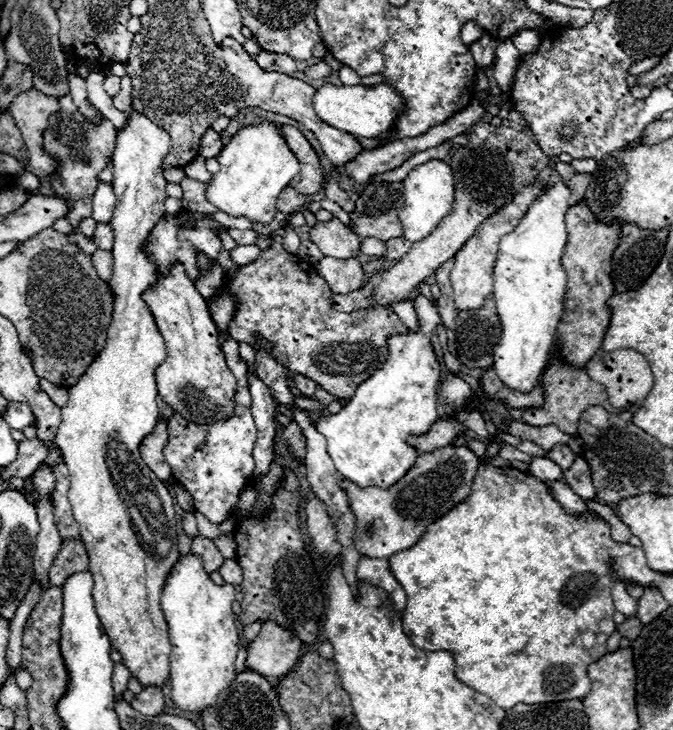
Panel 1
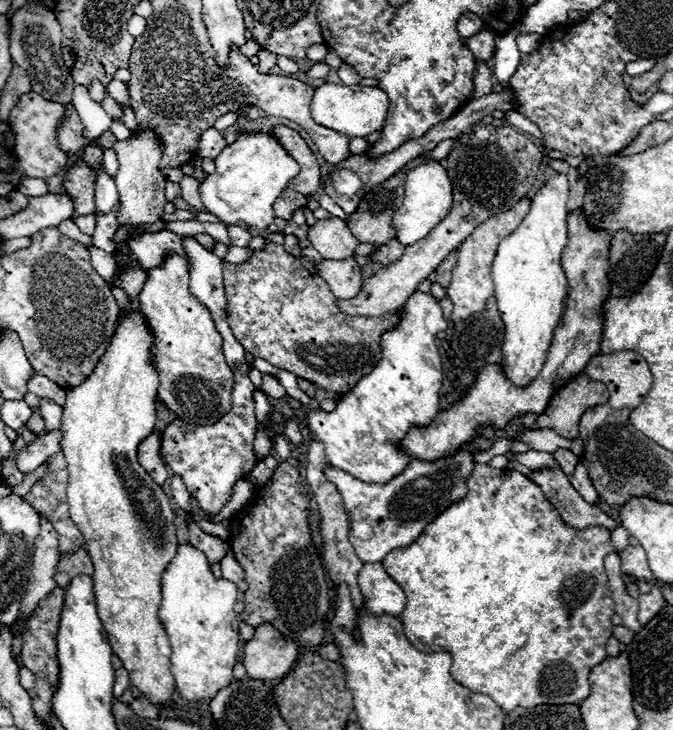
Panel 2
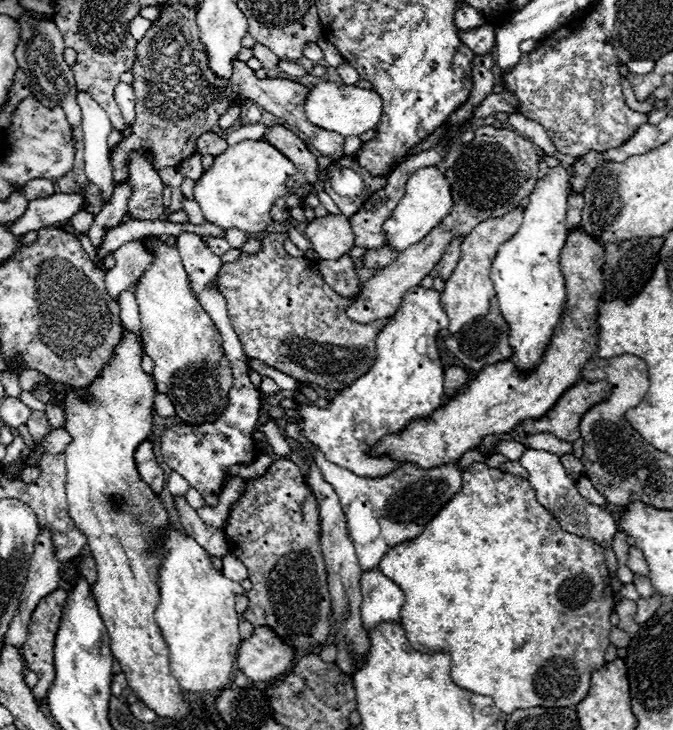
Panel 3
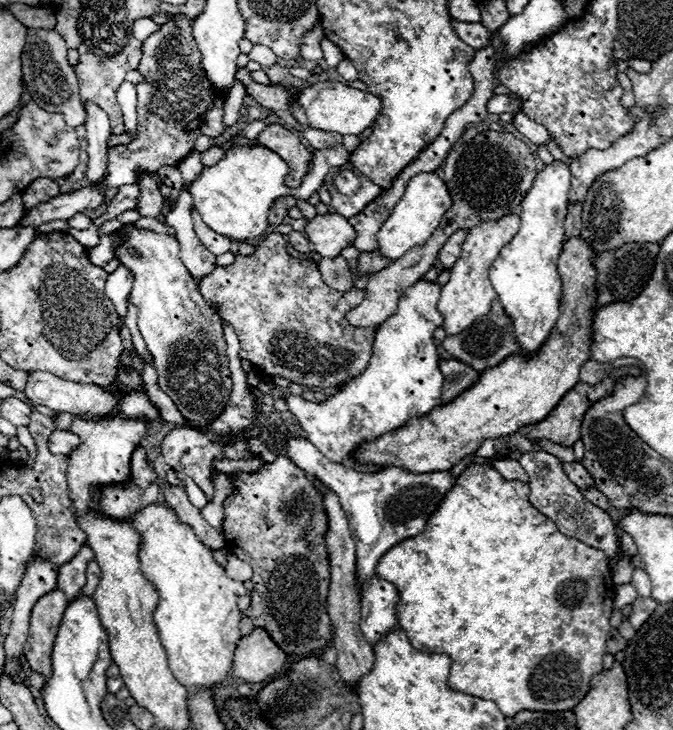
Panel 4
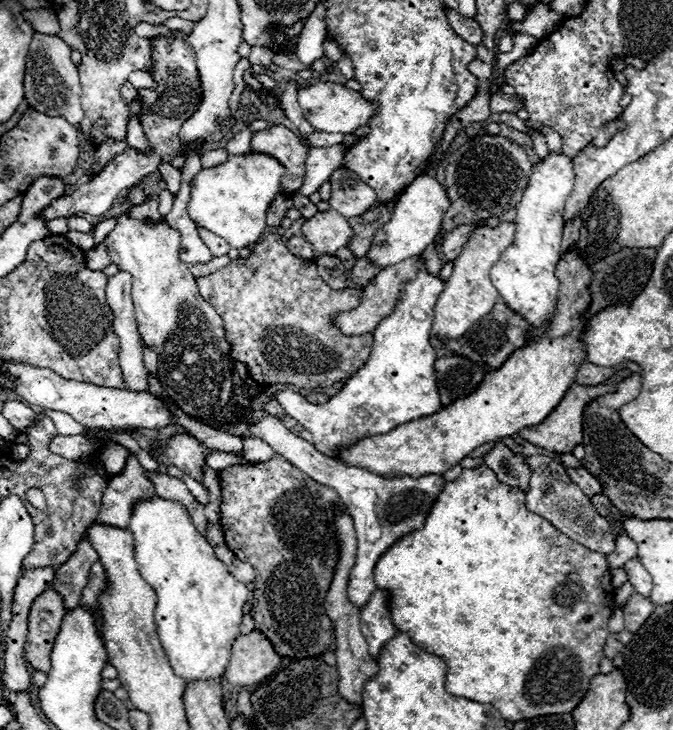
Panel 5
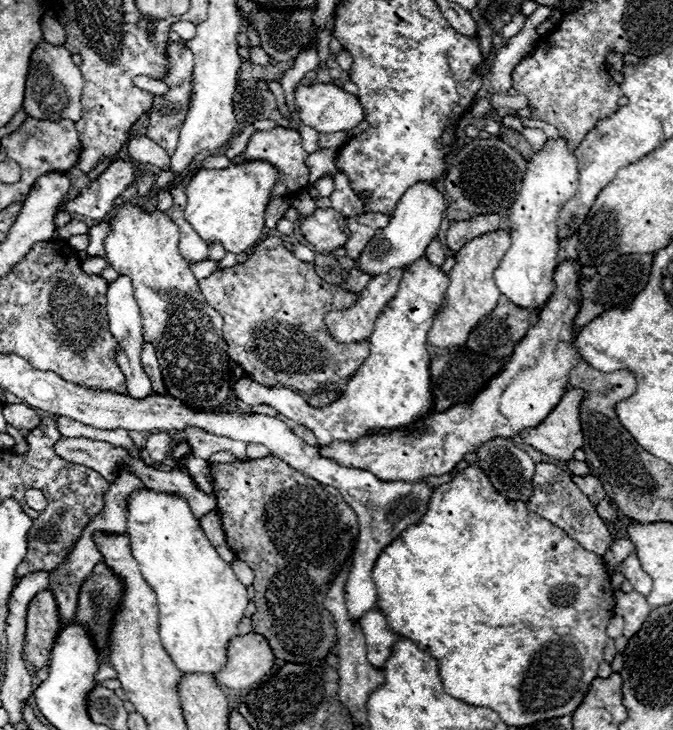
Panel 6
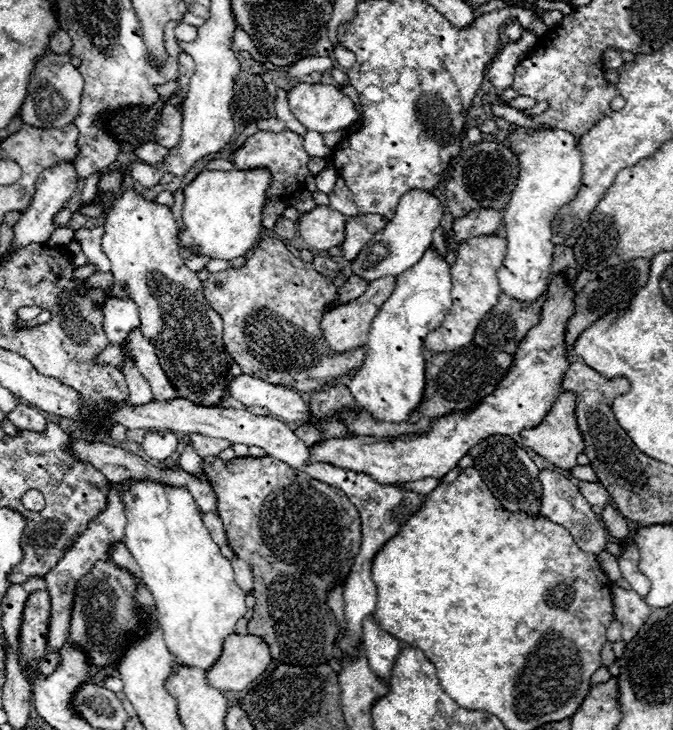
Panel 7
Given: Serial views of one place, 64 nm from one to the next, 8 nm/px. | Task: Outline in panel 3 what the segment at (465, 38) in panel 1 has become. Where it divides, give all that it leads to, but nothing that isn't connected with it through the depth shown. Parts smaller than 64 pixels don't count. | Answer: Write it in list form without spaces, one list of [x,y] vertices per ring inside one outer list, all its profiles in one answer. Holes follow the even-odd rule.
[[[462,4],[462,6],[456,10],[454,20],[456,20],[458,30],[472,30],[474,26],[478,28],[478,26],[484,24],[482,14],[480,14],[478,10],[472,10],[468,4]]]

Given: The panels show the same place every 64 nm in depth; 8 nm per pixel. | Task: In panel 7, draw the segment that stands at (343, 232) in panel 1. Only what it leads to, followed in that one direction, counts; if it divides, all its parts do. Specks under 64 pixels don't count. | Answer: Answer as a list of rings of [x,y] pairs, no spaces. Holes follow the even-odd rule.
[[[316,206],[300,216],[298,232],[312,250],[330,250],[332,246],[340,246],[346,238],[346,216],[328,206]]]

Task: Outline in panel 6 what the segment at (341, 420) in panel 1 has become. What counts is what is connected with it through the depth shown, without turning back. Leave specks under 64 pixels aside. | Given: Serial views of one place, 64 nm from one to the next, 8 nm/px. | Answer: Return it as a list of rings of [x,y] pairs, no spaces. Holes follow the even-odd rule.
[[[424,256],[420,260],[416,260],[416,264],[410,264],[408,272],[404,274],[404,278],[400,280],[398,292],[394,296],[394,300],[384,308],[384,312],[380,314],[380,318],[376,320],[376,328],[370,334],[370,356],[368,360],[364,360],[364,364],[358,368],[358,372],[348,380],[346,390],[342,394],[340,400],[324,406],[324,408],[314,408],[310,406],[298,392],[290,390],[290,388],[270,388],[270,386],[262,386],[250,378],[242,378],[240,382],[234,384],[234,394],[246,402],[248,406],[258,406],[258,404],[270,404],[272,408],[276,408],[280,414],[284,414],[286,418],[296,420],[298,424],[310,428],[318,440],[318,448],[328,446],[334,440],[342,440],[342,442],[354,442],[358,438],[364,438],[372,432],[378,430],[390,430],[396,426],[406,426],[426,414],[430,414],[434,410],[434,398],[432,398],[432,390],[430,390],[430,352],[428,352],[428,332],[434,324],[434,314],[436,310],[442,306],[444,302],[444,294],[448,288],[448,276],[442,272],[442,268],[432,266]]]

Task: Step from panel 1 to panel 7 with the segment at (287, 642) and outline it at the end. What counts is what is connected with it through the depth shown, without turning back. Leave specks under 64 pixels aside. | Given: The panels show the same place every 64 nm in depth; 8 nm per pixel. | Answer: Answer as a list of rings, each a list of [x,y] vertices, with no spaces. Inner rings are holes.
[[[232,634],[224,642],[220,660],[206,674],[208,682],[220,692],[240,692],[262,676],[270,664],[270,648],[260,636]]]

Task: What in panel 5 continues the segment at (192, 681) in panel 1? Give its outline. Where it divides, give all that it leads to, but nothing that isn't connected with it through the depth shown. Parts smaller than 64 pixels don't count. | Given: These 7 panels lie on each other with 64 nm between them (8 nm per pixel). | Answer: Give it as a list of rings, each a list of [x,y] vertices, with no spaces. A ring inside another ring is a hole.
[[[154,496],[148,502],[140,500],[134,506],[128,528],[134,534],[134,544],[136,544],[134,558],[138,562],[140,574],[156,590],[158,596],[154,620],[158,626],[162,648],[166,650],[166,656],[172,664],[172,670],[186,682],[222,678],[230,662],[232,644],[240,636],[238,626],[244,616],[242,606],[250,598],[250,590],[246,588],[246,584],[234,580],[228,574],[228,566],[216,558],[214,548],[208,544],[208,540],[196,532],[182,504],[164,500],[160,496]]]

